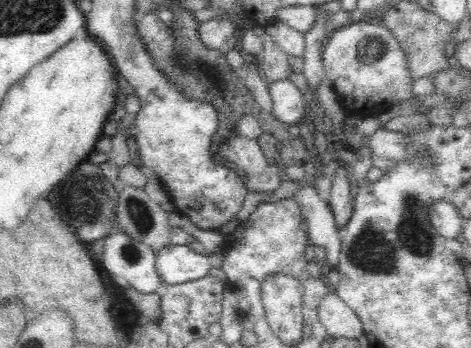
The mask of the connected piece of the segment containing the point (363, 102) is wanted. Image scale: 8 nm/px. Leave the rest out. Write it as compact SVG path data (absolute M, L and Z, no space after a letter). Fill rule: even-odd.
M361 19L333 29L322 51L322 64L344 111L359 117L378 116L397 103L419 99L412 93L405 53L382 23Z

